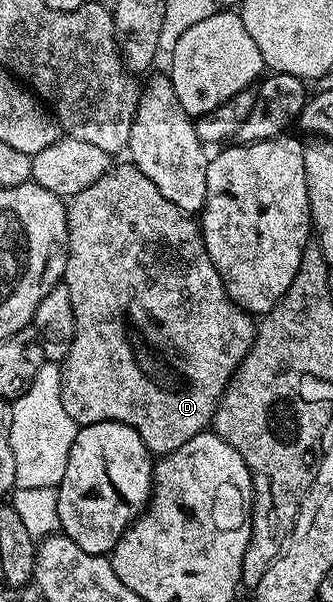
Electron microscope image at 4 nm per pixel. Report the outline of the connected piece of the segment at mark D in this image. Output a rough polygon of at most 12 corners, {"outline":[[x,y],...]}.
{"outline":[[126,163],[71,198],[79,427],[164,455],[253,346],[198,222]]}

